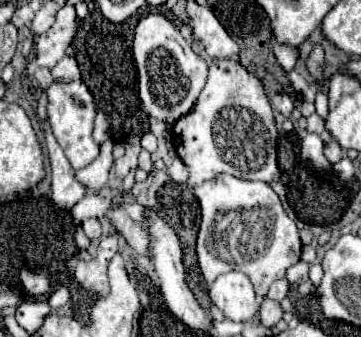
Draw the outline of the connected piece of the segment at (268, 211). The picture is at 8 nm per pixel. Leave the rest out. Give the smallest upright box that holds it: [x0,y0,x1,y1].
[193,173,301,299]

